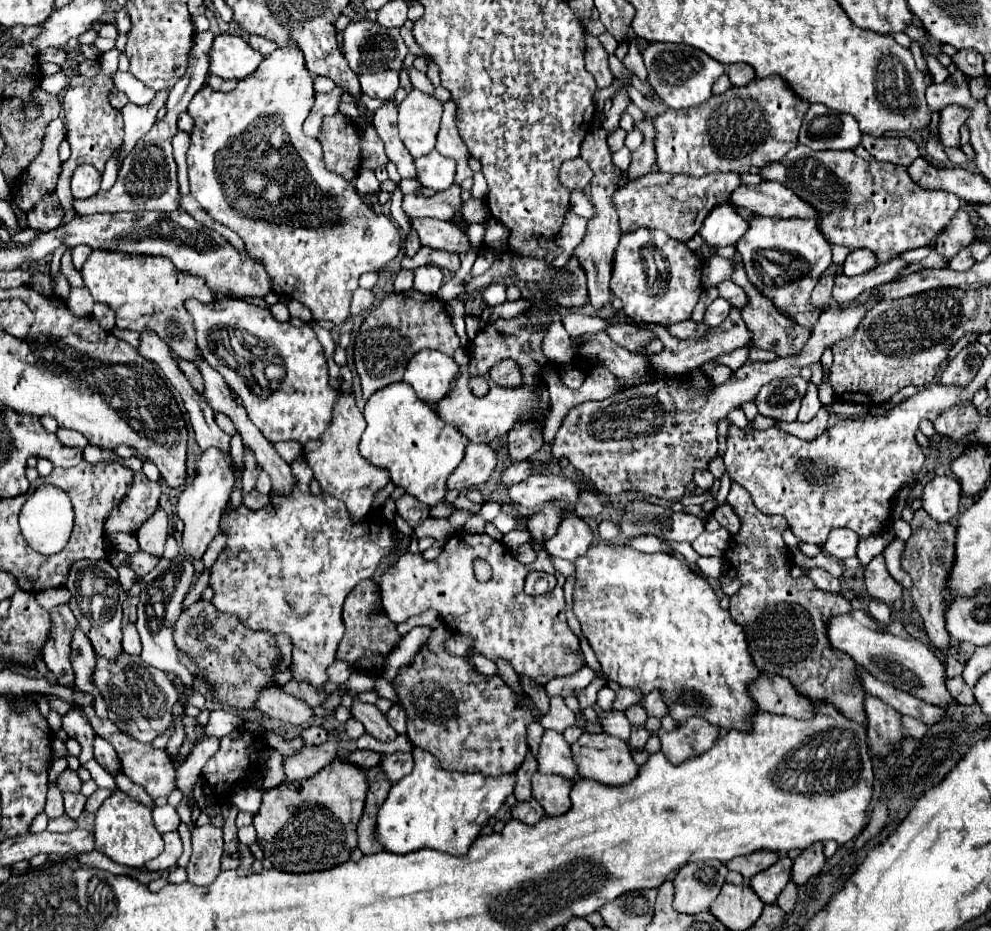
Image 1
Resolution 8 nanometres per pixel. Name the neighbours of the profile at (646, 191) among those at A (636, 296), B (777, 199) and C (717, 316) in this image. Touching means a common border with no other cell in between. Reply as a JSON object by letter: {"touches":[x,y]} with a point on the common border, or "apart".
{"A":{"touches":[655,229]},"B":{"touches":[732,191]},"C":"apart"}

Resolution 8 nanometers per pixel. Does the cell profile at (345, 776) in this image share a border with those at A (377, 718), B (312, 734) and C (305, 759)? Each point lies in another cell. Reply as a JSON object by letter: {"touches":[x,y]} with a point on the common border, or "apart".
{"A":"apart","B":"apart","C":{"touches":[315,774]}}

